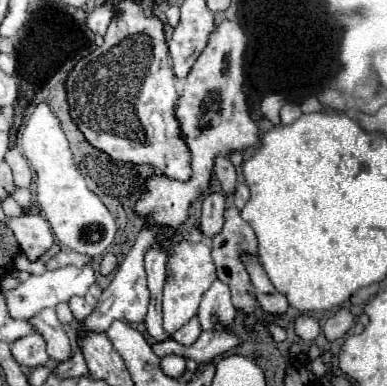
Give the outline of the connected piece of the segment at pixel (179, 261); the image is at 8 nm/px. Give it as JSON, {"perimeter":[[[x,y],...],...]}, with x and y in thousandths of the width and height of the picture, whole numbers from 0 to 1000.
{"perimeter":[[[473,622],[442,642],[432,674],[432,725],[421,751],[421,850],[432,865],[447,865],[478,834],[488,834],[488,824],[509,813],[519,767],[550,736],[556,720],[561,715],[556,715],[556,684],[545,674],[545,642],[530,627],[494,632]]]}

